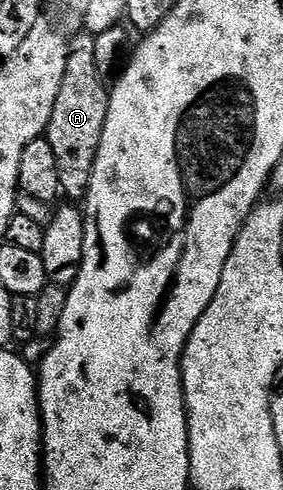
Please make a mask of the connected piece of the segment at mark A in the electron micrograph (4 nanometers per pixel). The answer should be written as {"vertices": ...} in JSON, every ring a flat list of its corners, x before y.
{"vertices":[[84,30,73,38,69,58,65,62,65,78,61,78,61,91,57,94,57,102,53,102,53,114,49,118,49,126,45,133,49,146,53,146,53,158,57,158,57,178,62,195,67,196,66,199,71,202,82,201,87,195,107,117,109,88,103,77,97,74,97,57,93,55,94,49,95,37,90,32]]}

